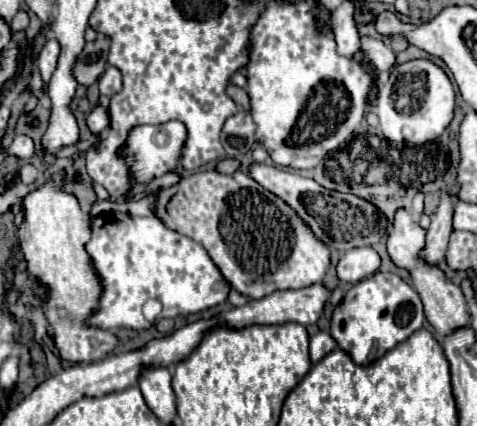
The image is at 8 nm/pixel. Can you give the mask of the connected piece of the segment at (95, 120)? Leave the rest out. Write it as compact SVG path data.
M102 106L92 108L90 114L88 114L88 118L86 118L86 124L88 124L90 132L92 132L92 138L98 136L98 134L102 134L108 128L108 114L106 114L106 110Z

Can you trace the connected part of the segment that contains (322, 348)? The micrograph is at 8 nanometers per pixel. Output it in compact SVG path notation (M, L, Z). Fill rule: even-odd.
M318 332L316 336L312 336L312 338L310 338L310 348L308 348L312 364L318 364L318 362L320 362L328 352L332 352L334 348L336 348L336 342L330 338L328 332Z

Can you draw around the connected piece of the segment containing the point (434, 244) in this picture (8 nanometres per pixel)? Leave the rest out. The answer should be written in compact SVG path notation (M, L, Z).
M442 194L440 196L440 204L436 210L436 216L426 232L426 246L424 246L424 254L420 254L424 258L424 262L428 262L428 266L438 266L440 260L446 254L446 246L448 246L448 238L452 232L452 206L454 206L454 196Z

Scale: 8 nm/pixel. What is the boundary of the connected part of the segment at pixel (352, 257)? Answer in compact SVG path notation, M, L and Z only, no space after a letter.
M354 248L354 250L340 256L338 266L336 266L336 274L342 282L356 284L356 282L372 276L374 272L378 272L378 268L380 268L380 256L376 254L376 250Z

